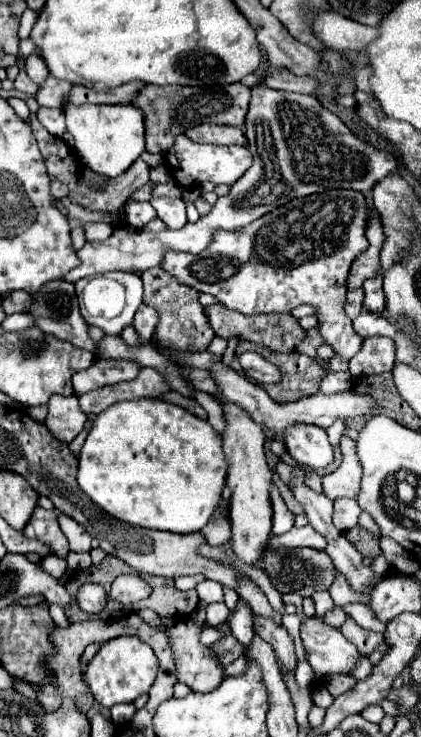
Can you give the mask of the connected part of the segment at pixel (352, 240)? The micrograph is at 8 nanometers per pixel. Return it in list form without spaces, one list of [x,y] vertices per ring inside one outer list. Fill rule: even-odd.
[[[350,189],[292,199],[242,231],[218,231],[218,239],[202,255],[170,251],[162,267],[180,283],[210,293],[224,307],[244,315],[290,313],[302,303],[314,305],[324,341],[334,347],[336,355],[352,359],[362,345],[362,337],[352,329],[352,321],[346,319],[342,307],[350,265],[368,247],[364,237],[366,211],[366,197]]]

